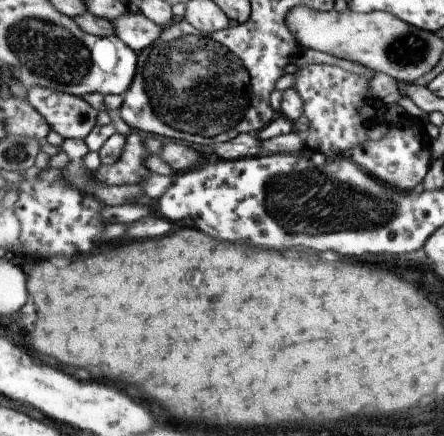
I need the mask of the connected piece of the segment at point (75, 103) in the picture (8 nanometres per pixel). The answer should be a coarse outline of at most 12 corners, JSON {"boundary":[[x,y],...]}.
{"boundary":[[34,85],[26,95],[50,129],[86,139],[96,111],[82,97]]}

